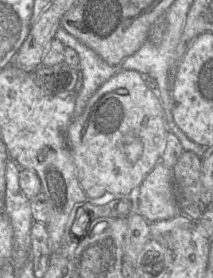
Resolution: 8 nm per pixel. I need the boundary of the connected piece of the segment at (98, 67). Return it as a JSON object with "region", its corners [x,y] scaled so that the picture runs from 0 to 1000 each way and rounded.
{"region":[[[277,97],[268,137],[305,169],[352,180],[376,212],[371,255],[385,273],[385,313],[352,345],[343,428],[371,421],[427,345],[460,317],[535,273],[563,241],[531,241],[479,216],[437,180]]]}

